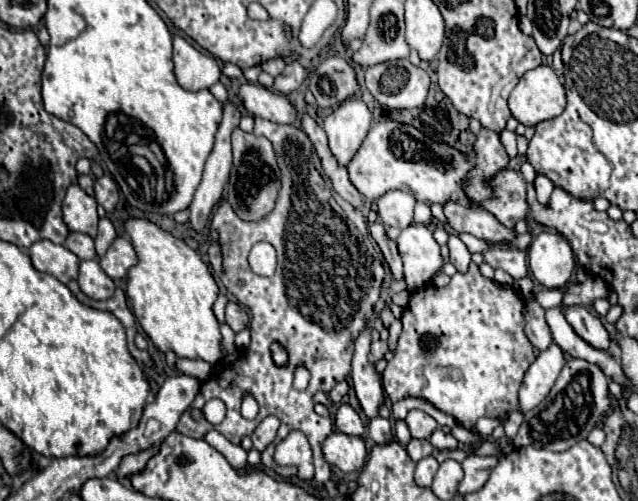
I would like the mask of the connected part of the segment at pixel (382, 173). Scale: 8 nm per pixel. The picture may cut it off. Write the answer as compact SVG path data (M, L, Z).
M397 121L375 123L347 169L349 181L367 201L379 199L385 191L401 189L427 205L443 205L445 201L467 203L461 189L461 179L465 177L467 169L471 169L469 159L465 159L457 149L451 149L449 145L427 141L421 131Z

